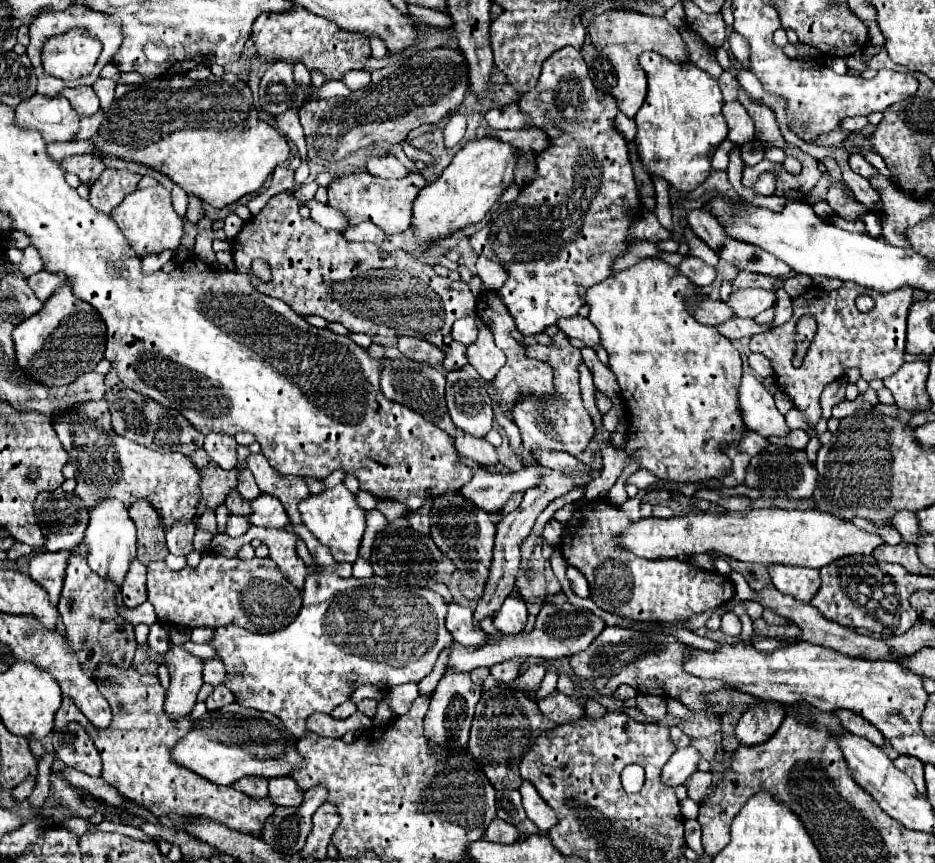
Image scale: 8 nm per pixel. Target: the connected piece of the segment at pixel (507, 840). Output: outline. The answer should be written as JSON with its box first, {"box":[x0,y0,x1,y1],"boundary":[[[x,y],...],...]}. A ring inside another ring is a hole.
{"box":[484,818,520,844],"boundary":[[[500,818],[492,820],[490,826],[488,826],[488,830],[484,832],[484,840],[498,842],[498,844],[512,844],[518,838],[520,838],[520,832],[516,830],[516,826],[508,824],[508,822],[500,820]]]}

